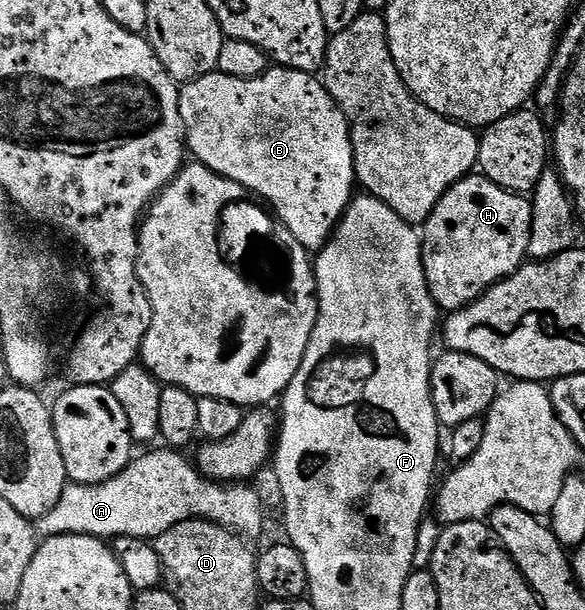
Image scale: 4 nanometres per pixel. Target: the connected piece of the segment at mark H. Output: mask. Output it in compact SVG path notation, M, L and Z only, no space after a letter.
M481 174L466 176L459 184L453 184L440 198L436 210L426 223L421 225L422 265L426 275L426 285L434 303L443 313L458 312L478 300L494 284L507 280L521 268L530 251L530 231L532 230L533 203L525 195L505 192Z

